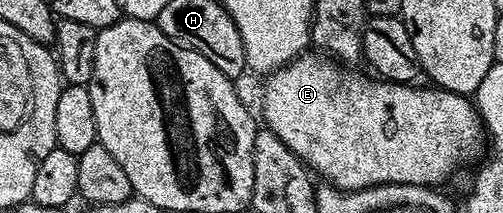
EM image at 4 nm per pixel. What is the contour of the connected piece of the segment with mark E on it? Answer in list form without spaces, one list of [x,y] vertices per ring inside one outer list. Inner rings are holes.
[[[308,51],[303,55],[295,57],[292,62],[288,65],[283,65],[281,69],[275,69],[274,72],[267,74],[266,80],[268,81],[264,85],[264,121],[263,124],[267,128],[274,131],[274,135],[278,135],[278,139],[282,139],[282,143],[286,143],[286,147],[290,147],[290,151],[294,151],[294,155],[300,158],[305,165],[308,166],[309,170],[312,170],[315,174],[321,173],[325,182],[331,183],[336,186],[337,189],[343,189],[345,191],[350,189],[369,189],[375,185],[426,185],[429,187],[440,187],[443,186],[443,181],[459,167],[463,161],[468,161],[471,157],[476,157],[480,152],[485,152],[486,149],[486,128],[484,125],[483,118],[480,117],[480,110],[476,108],[475,104],[465,94],[462,93],[451,93],[449,89],[441,89],[439,87],[427,87],[428,89],[419,89],[419,84],[416,83],[401,83],[398,81],[385,81],[383,79],[377,79],[375,76],[367,77],[364,73],[355,73],[355,68],[349,67],[347,64],[341,63],[327,55],[317,55],[315,52]]]

